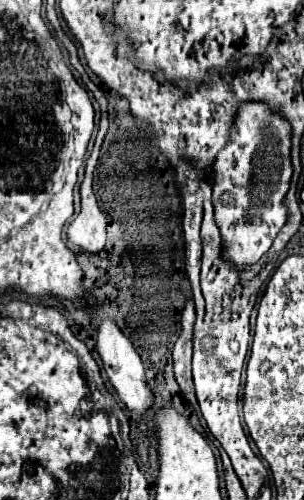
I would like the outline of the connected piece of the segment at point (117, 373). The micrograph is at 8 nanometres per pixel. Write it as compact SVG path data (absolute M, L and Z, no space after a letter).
M105 319L105 321L99 321L99 327L97 327L97 345L95 345L97 353L101 355L103 359L103 367L107 371L107 377L111 381L111 385L115 387L119 399L125 403L125 407L133 413L139 413L143 415L145 411L149 411L155 403L153 399L153 393L147 389L147 383L145 383L145 371L143 371L143 363L137 355L137 351L133 349L131 341L119 331L119 327L111 321L111 319Z

